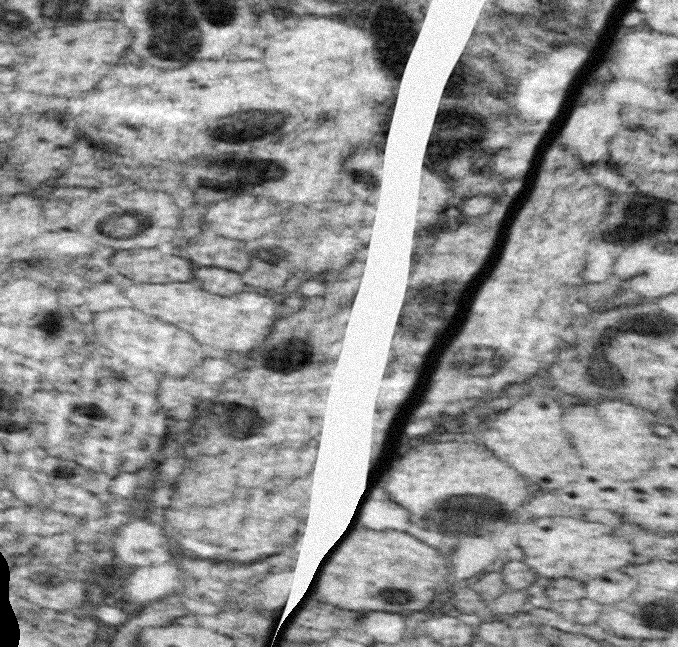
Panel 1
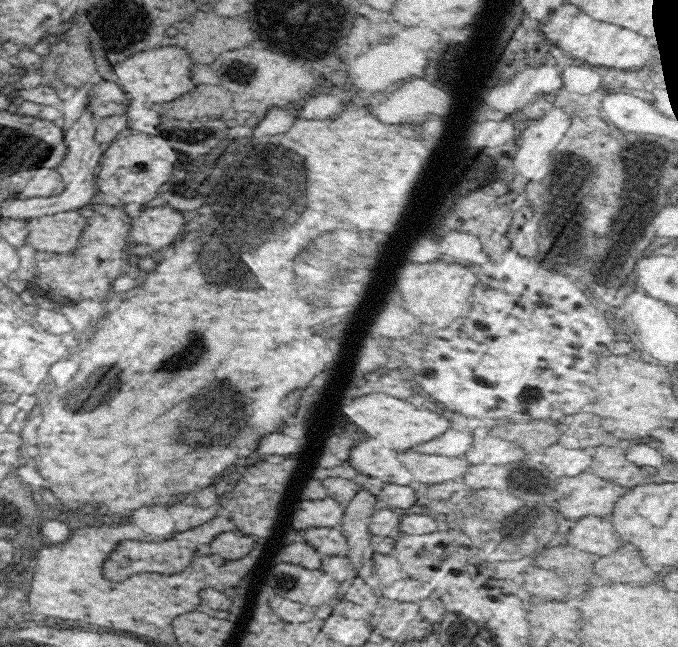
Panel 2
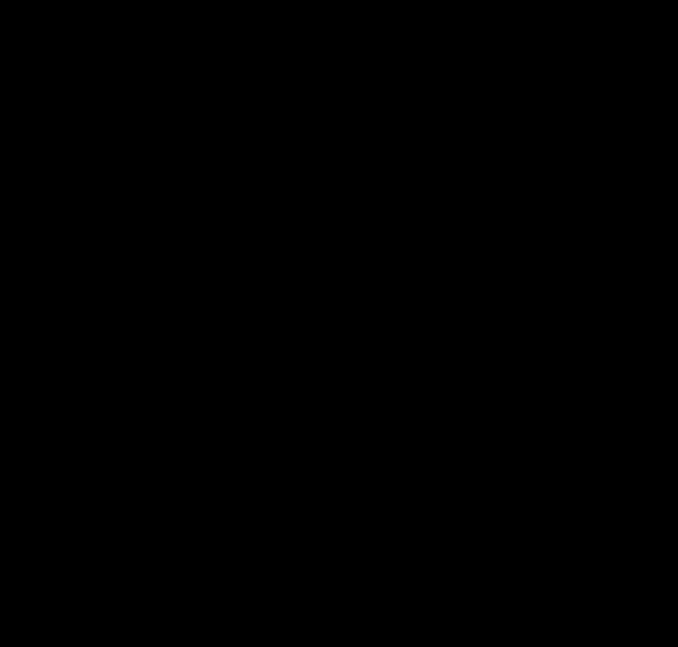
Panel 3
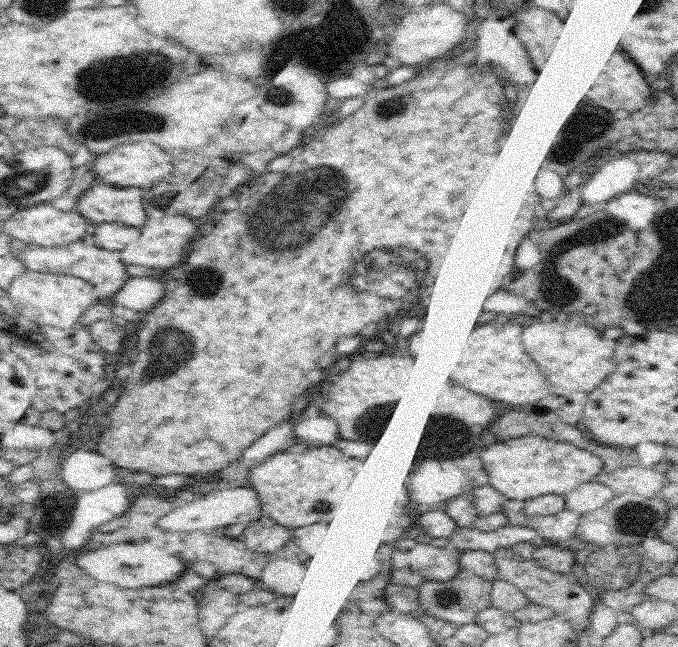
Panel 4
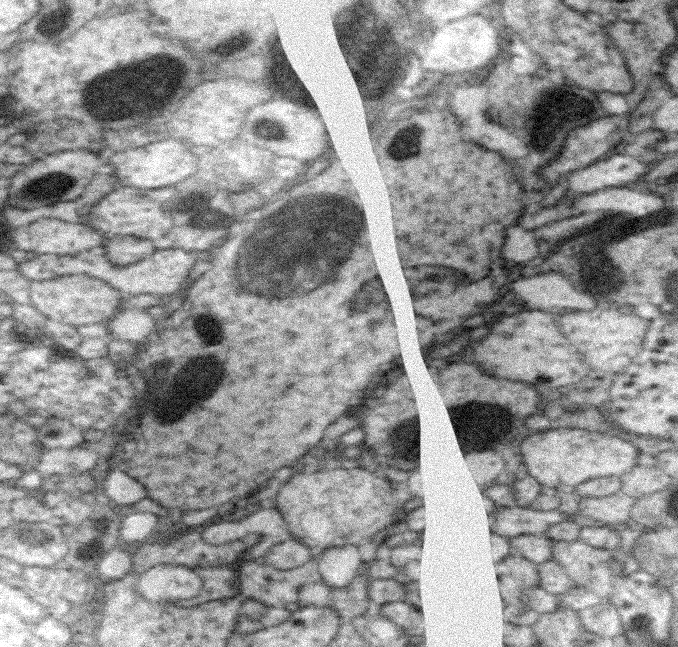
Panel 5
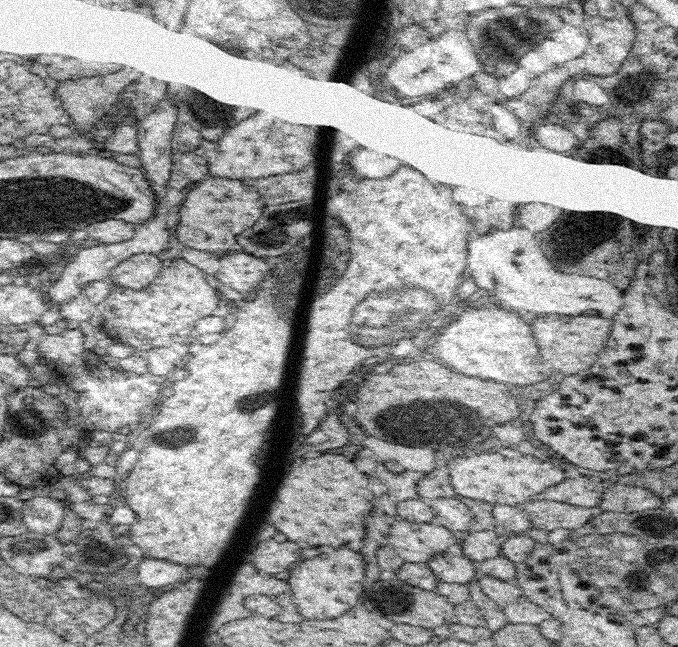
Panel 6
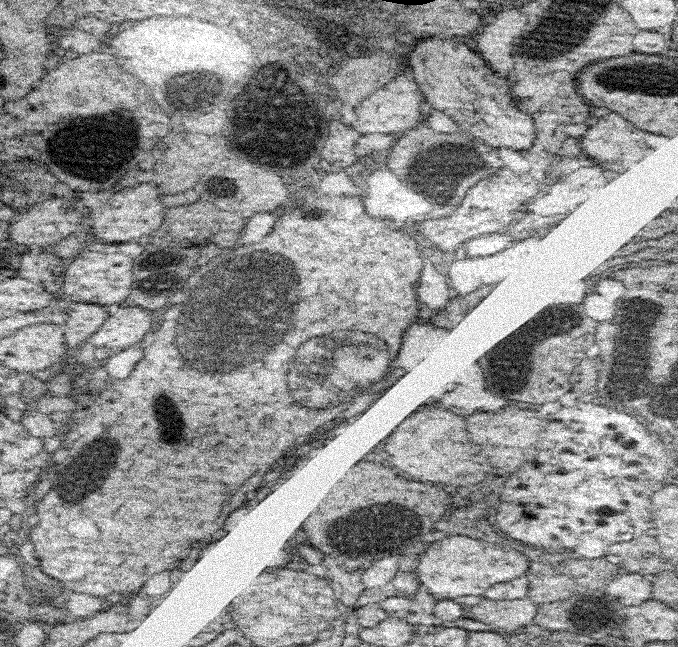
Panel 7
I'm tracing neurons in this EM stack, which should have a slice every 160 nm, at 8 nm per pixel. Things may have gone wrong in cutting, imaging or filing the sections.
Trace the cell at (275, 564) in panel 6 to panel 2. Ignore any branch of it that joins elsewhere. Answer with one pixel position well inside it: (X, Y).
(231, 545)

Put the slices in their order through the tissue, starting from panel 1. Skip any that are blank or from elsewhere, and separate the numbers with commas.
1, 4, 5, 7, 2, 6

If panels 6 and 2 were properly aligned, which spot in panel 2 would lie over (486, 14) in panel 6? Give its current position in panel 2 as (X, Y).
(456, 28)

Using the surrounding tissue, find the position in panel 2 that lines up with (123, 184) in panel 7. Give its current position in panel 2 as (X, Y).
(138, 54)

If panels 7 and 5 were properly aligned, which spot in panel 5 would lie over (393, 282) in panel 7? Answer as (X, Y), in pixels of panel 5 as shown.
(472, 220)

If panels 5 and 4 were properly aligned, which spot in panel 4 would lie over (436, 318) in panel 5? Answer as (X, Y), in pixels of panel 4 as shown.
(369, 310)

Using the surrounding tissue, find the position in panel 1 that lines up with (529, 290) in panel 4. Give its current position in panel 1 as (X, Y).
(571, 373)

